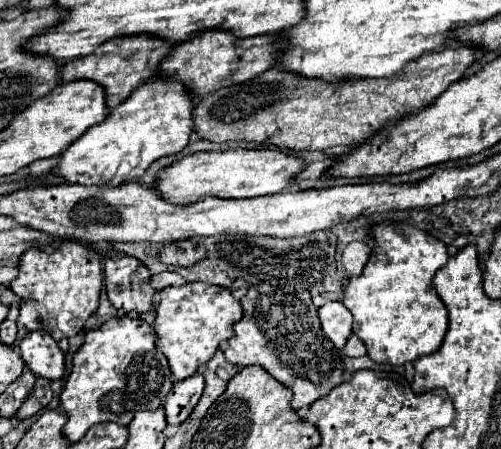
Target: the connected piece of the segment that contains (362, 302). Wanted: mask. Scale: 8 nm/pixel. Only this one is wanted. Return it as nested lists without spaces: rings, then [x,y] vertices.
[[[383,222],[373,228],[373,238],[377,246],[371,252],[371,258],[359,278],[349,278],[345,294],[341,302],[353,314],[353,334],[359,336],[367,346],[367,356],[377,364],[389,366],[403,366],[415,362],[421,356],[429,356],[439,350],[445,332],[447,332],[447,308],[435,292],[433,276],[435,272],[445,266],[449,260],[447,246],[429,236],[415,226],[407,226],[403,222]]]

